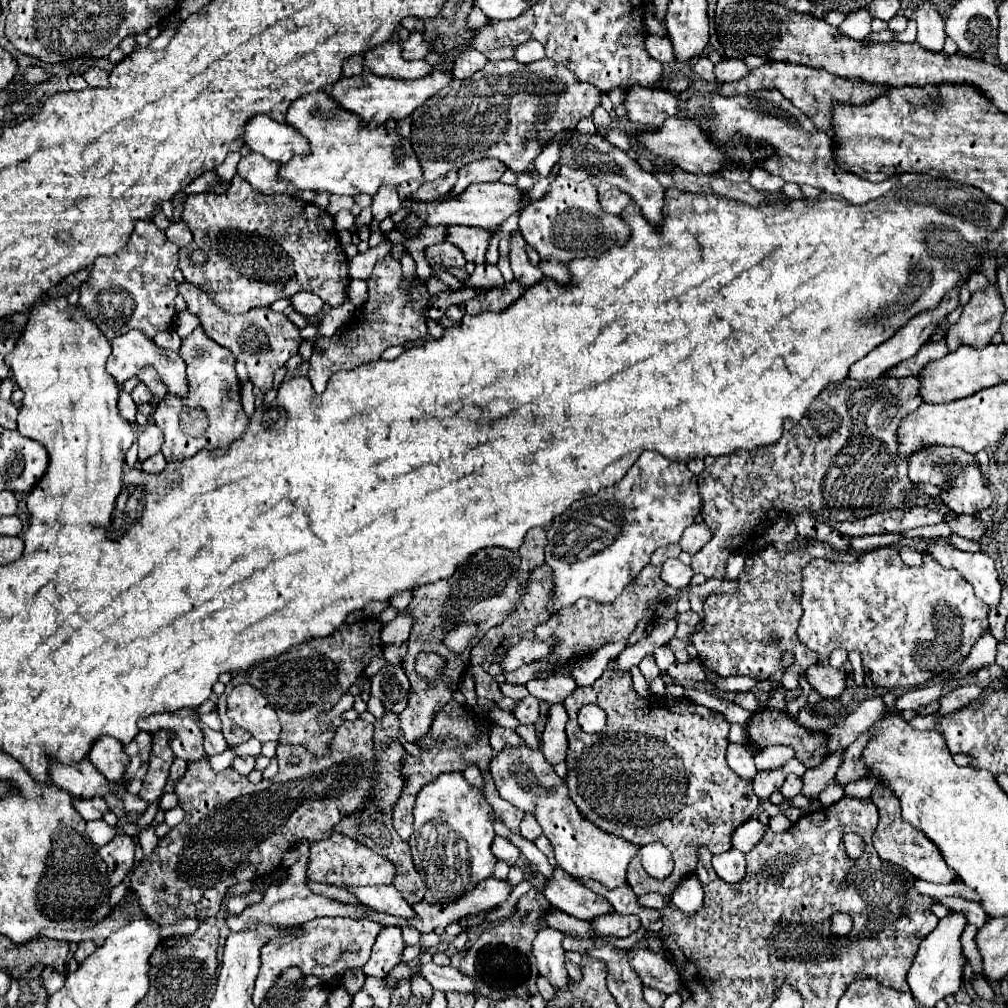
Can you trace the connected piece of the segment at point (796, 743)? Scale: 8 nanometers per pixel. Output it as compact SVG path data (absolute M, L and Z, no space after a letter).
M758 709L752 721L748 723L748 735L750 735L750 741L756 743L760 749L770 745L792 745L796 751L796 757L808 767L820 765L826 755L824 731L812 733L780 711Z

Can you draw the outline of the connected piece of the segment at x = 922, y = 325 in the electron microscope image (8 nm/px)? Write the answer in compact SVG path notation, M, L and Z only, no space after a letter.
M960 287L952 289L952 291L946 295L946 299L942 301L942 305L940 305L938 309L928 311L928 313L920 313L918 317L914 317L912 321L908 321L908 325L906 325L904 329L900 329L894 337L890 337L890 341L878 345L878 347L874 349L874 353L868 353L862 361L856 361L856 363L850 367L850 375L848 375L848 377L856 379L856 381L872 381L872 379L882 377L882 375L884 375L886 371L890 371L894 365L898 365L898 363L906 361L908 357L916 355L916 351L928 341L928 337L932 335L932 331L938 327L940 319L944 319L950 311L954 311L954 309L958 307L958 291L960 291Z

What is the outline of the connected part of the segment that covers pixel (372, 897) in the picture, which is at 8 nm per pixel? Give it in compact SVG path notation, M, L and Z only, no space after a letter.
M370 885L370 887L360 887L360 889L350 889L350 891L366 907L378 913L388 913L388 915L404 917L404 919L414 917L412 905L408 905L392 885Z

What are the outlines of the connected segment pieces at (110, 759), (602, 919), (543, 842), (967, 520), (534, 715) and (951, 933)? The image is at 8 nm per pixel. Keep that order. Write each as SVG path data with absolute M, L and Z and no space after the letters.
M100 737L90 753L88 759L94 763L94 767L108 779L114 783L122 783L124 775L126 775L126 765L130 763L126 753L124 753L124 745L118 739L112 737Z
M616 911L594 917L590 923L592 931L596 931L598 935L614 935L614 937L628 937L642 927L636 915L620 915Z
M542 834L534 843L538 847L538 849L540 849L540 851L544 853L544 855L546 855L552 867L558 867L553 847L548 839Z
M950 513L950 517L946 517L944 521L952 533L974 539L974 541L982 541L986 537L986 527L982 525L982 521L976 515L954 515Z
M528 695L526 699L522 699L522 701L516 705L516 709L512 711L512 715L514 715L520 723L526 723L526 725L536 723L538 717L540 717L540 703L538 703L538 699Z
M950 913L922 941L908 973L908 985L912 989L914 1001L918 1001L918 1007L934 1007L938 1001L946 999L948 995L954 995L960 989L962 975L964 975L964 967L962 967L964 955L960 947L960 933L964 925L966 925L966 917L962 913Z

